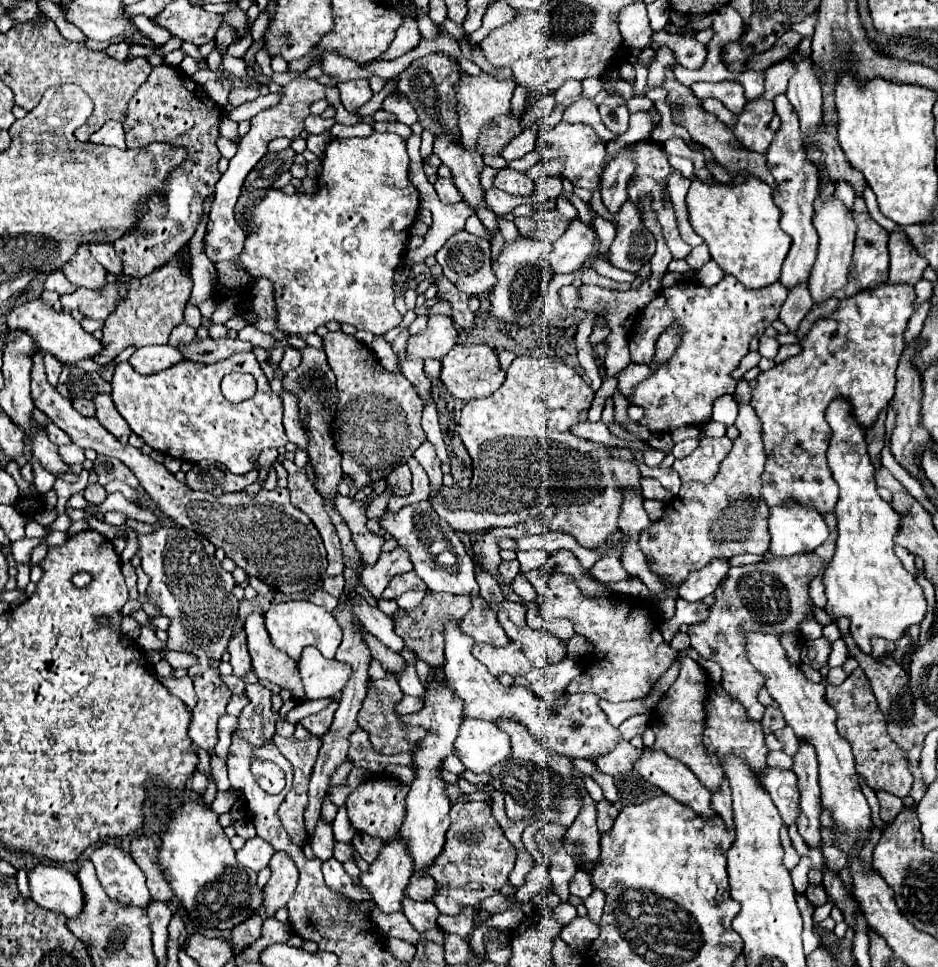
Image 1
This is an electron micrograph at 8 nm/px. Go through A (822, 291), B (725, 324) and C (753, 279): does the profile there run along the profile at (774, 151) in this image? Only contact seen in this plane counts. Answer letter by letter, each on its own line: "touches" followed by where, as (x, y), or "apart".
A: touches (817, 238)
B: touches (783, 285)
C: touches (782, 231)

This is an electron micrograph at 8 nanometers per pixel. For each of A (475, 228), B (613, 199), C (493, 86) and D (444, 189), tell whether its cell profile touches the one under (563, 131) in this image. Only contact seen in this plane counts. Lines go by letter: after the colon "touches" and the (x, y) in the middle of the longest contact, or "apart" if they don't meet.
A: apart
B: touches (602, 170)
C: apart
D: apart

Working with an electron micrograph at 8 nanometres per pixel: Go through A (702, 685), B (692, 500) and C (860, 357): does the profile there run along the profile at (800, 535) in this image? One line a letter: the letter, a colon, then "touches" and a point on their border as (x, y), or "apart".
A: apart
B: touches (768, 529)
C: touches (799, 504)

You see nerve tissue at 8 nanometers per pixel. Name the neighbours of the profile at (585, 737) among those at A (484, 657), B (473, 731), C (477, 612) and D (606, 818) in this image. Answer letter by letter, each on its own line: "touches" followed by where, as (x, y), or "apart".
A: touches (481, 663)
B: touches (481, 719)
C: touches (466, 633)
D: apart

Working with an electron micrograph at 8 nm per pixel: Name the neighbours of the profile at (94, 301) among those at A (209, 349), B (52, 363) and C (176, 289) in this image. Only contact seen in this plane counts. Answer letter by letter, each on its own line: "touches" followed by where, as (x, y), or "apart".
A: apart
B: apart
C: touches (117, 299)

